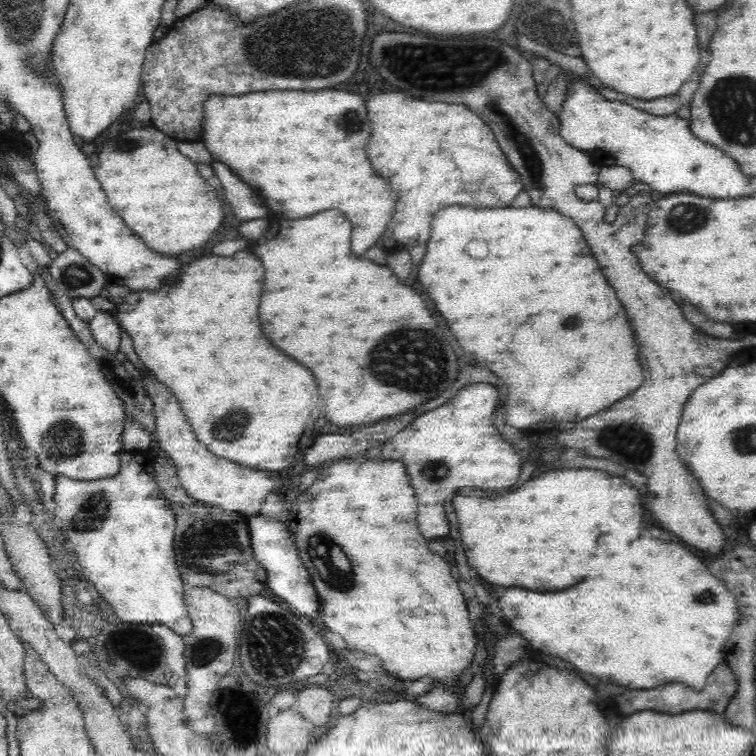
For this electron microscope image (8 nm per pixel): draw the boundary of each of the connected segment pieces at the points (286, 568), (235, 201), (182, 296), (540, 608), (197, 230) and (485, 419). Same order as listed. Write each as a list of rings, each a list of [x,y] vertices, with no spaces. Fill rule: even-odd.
[[[261,513],[258,516],[246,519],[253,555],[265,568],[267,574],[266,586],[270,587],[270,590],[278,598],[288,602],[288,606],[294,614],[306,614],[308,618],[316,620],[316,612],[318,612],[318,621],[320,621],[321,602],[318,602],[318,595],[312,588],[311,576],[308,576],[308,570],[302,566],[302,562],[298,558],[294,536],[290,534],[285,521],[285,517],[269,518]]]
[[[214,162],[214,170],[216,174],[220,176],[222,184],[224,184],[224,194],[226,194],[226,200],[228,204],[232,206],[234,214],[242,218],[242,220],[248,220],[248,218],[266,218],[268,216],[268,208],[262,210],[260,206],[264,206],[260,202],[260,198],[250,190],[248,184],[244,184],[242,180],[238,180],[226,166],[222,166],[220,162]]]
[[[238,250],[232,256],[212,254],[212,256],[198,258],[190,264],[186,264],[186,268],[182,268],[182,280],[178,280],[178,284],[174,284],[174,288],[162,288],[162,292],[154,292],[154,294],[152,291],[131,290],[124,301],[116,305],[113,315],[122,330],[133,340],[133,346],[140,360],[156,374],[156,378],[164,386],[168,386],[168,378],[170,378],[170,386],[174,386],[176,398],[188,418],[187,421],[192,426],[195,439],[200,444],[206,446],[214,456],[230,460],[231,463],[239,464],[240,467],[272,473],[274,470],[282,470],[286,466],[291,466],[294,463],[292,456],[303,452],[314,441],[314,436],[316,436],[316,430],[314,430],[316,418],[314,416],[316,416],[316,408],[318,408],[318,394],[316,394],[316,380],[314,380],[312,372],[304,364],[290,360],[284,352],[278,352],[278,348],[274,348],[274,344],[270,344],[270,340],[266,340],[266,334],[262,332],[262,326],[258,320],[258,304],[260,304],[260,294],[262,294],[260,282],[262,282],[262,264],[258,264],[258,256],[250,256],[250,250]]]
[[[600,534],[594,542],[590,542],[592,548],[588,558],[576,552],[572,554],[574,560],[588,560],[588,574],[584,580],[578,580],[576,586],[554,594],[520,592],[518,588],[510,588],[500,598],[502,614],[510,626],[532,644],[534,650],[560,658],[580,672],[588,672],[632,690],[648,690],[668,682],[704,688],[706,676],[720,662],[722,648],[738,622],[739,610],[735,596],[682,544],[639,536],[626,538]],[[644,590],[648,590],[648,596],[640,596]]]
[[[154,126],[144,130],[132,130],[122,142],[130,144],[130,152],[110,150],[110,144],[104,144],[98,152],[98,164],[93,171],[102,185],[110,205],[124,218],[134,236],[146,240],[154,252],[186,252],[202,246],[210,240],[214,230],[222,222],[222,204],[214,194],[214,188],[206,184],[206,180],[198,174],[196,164],[178,152],[178,144],[158,132]]]
[[[492,384],[466,386],[444,406],[414,418],[379,451],[383,460],[402,460],[406,464],[406,474],[418,498],[418,526],[426,538],[440,538],[450,532],[444,502],[458,488],[476,486],[504,492],[518,482],[520,458],[492,424],[496,402],[498,390]]]

